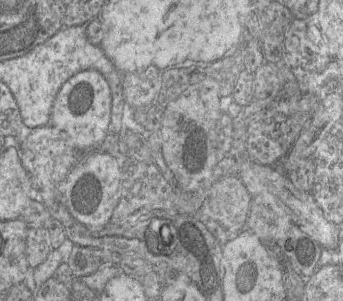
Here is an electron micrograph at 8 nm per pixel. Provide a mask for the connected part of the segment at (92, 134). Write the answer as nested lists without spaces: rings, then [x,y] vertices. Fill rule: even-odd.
[[[80,71],[61,86],[52,107],[50,124],[61,131],[78,152],[97,150],[110,132],[110,122],[111,91],[100,72]]]

